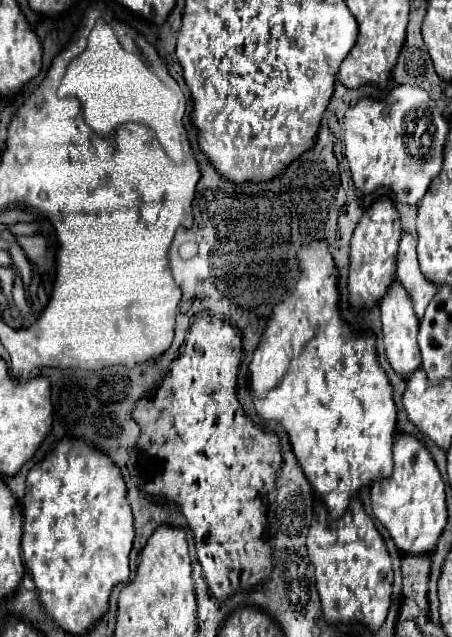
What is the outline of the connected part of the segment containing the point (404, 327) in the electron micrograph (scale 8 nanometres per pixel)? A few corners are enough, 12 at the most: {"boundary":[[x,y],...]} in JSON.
{"boundary":[[400,281],[380,301],[384,349],[404,377],[422,365],[418,317]]}

